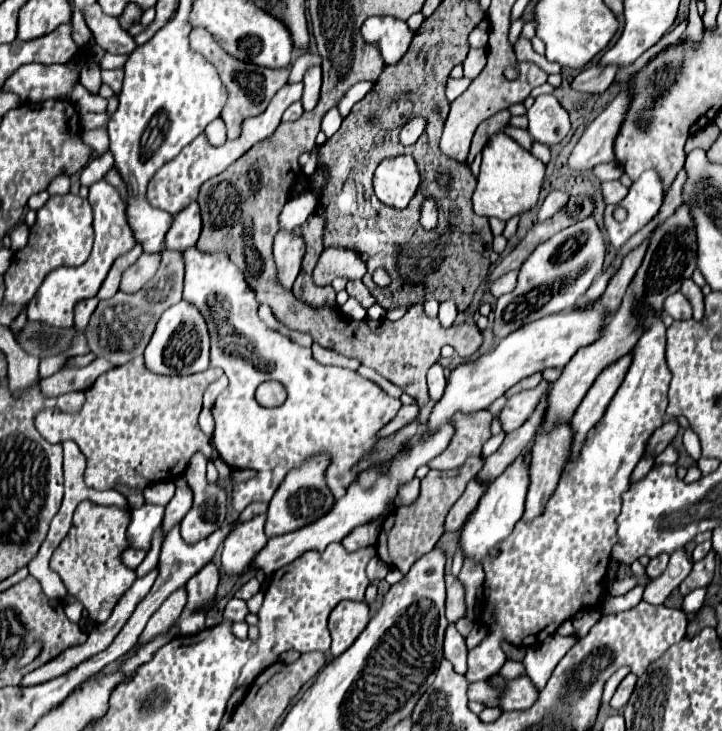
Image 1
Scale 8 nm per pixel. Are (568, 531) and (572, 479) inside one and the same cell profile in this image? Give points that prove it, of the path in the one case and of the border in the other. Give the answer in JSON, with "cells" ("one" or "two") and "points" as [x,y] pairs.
{"cells":"one","points":[[573,523],[579,498]]}

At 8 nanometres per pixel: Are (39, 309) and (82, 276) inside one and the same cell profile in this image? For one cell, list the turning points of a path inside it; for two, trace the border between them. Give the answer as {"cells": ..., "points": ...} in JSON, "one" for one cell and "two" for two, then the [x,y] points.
{"cells":"one","points":[[51,286]]}

